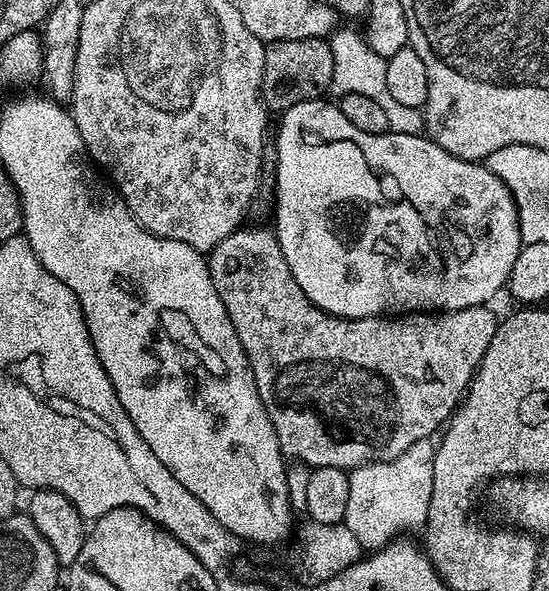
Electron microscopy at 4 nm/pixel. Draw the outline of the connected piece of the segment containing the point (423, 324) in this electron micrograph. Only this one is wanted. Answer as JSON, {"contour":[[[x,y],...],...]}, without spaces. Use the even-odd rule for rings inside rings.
{"contour":[[[239,228],[231,235],[227,235],[227,239],[223,239],[223,243],[216,245],[208,254],[207,260],[211,279],[215,283],[215,291],[219,291],[219,299],[223,299],[223,307],[227,307],[227,315],[235,327],[235,335],[239,335],[239,343],[249,360],[249,370],[253,376],[257,394],[271,419],[271,427],[275,427],[279,447],[290,462],[302,461],[303,464],[309,465],[310,470],[319,467],[339,467],[346,471],[352,471],[360,465],[366,465],[372,461],[395,459],[399,455],[403,455],[403,451],[407,451],[407,447],[411,447],[417,441],[432,438],[434,436],[432,433],[436,434],[448,422],[465,390],[469,388],[469,382],[477,372],[477,364],[483,359],[499,324],[499,317],[489,310],[488,304],[466,309],[364,317],[363,319],[333,317],[329,313],[324,313],[319,307],[315,307],[311,303],[311,299],[307,299],[307,295],[303,295],[303,287],[299,287],[299,283],[295,283],[295,275],[291,275],[291,267],[287,267],[287,259],[283,259],[283,251],[277,242],[277,234],[272,228]]]}

